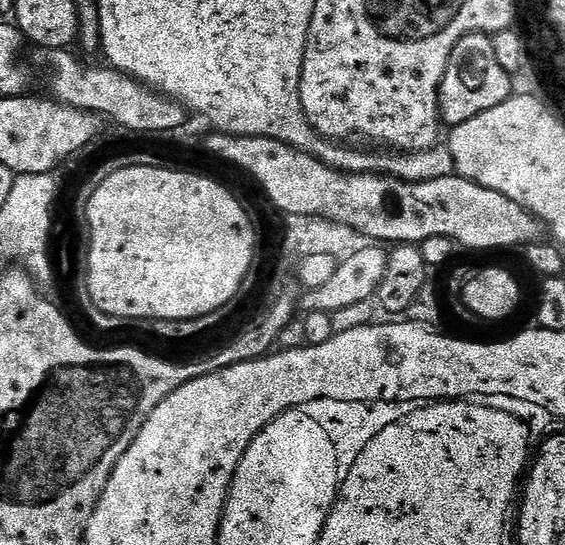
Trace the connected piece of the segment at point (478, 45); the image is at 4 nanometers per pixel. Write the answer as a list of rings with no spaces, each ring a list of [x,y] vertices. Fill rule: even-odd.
[[[484,33],[464,35],[451,53],[437,94],[442,120],[450,128],[455,128],[463,121],[471,121],[471,117],[487,109],[495,109],[495,105],[507,101],[510,95],[514,94],[513,83],[514,76],[505,72],[503,65],[499,65],[499,60],[495,57],[493,40],[490,36]]]

